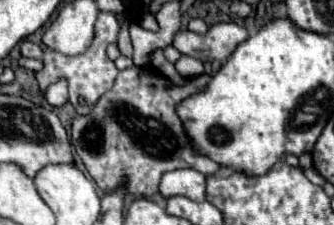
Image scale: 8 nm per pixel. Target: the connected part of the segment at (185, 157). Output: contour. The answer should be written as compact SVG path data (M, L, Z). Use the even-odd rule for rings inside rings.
M133 65L125 71L119 71L115 85L105 95L101 95L101 99L93 105L93 111L89 115L75 115L71 121L71 143L77 151L77 155L81 157L85 169L89 171L89 175L95 179L95 183L103 191L111 191L127 179L127 191L133 197L151 197L159 191L159 179L167 171L189 167L203 175L215 173L219 169L219 165L215 161L211 161L209 157L199 157L197 153L193 153L191 141L187 139L183 125L175 113L177 103L183 101L185 97L197 93L199 89L203 89L207 81L209 81L209 75L203 73L203 75L185 79L183 85L177 85L155 67Z

